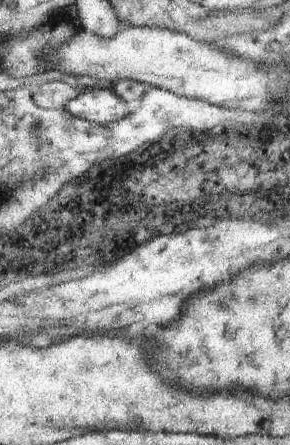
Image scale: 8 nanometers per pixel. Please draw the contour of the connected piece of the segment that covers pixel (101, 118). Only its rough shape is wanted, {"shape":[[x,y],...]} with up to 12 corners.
{"shape":[[94,88],[67,104],[77,118],[102,125],[130,114],[113,89]]}

